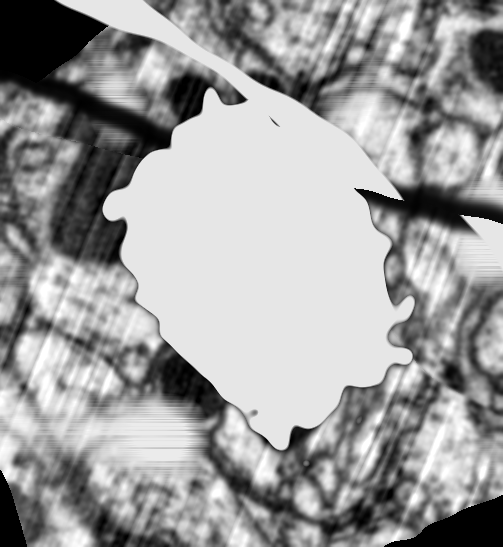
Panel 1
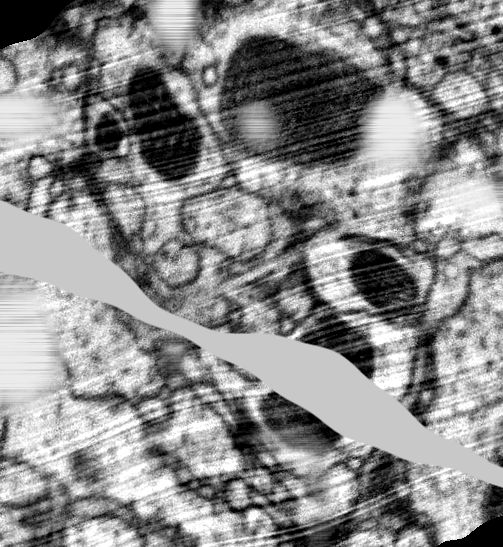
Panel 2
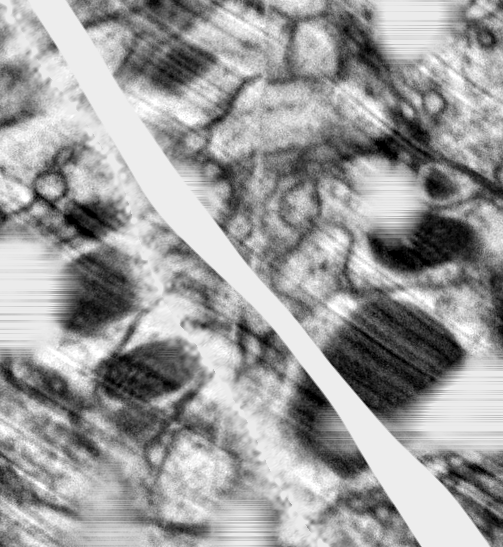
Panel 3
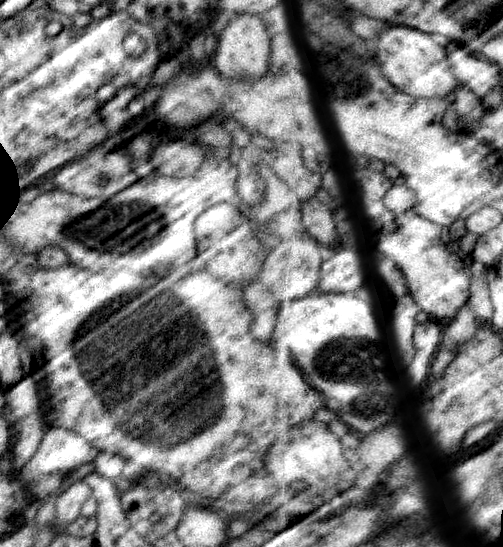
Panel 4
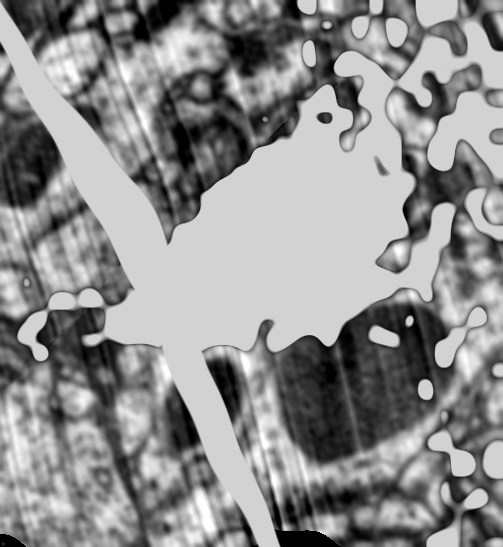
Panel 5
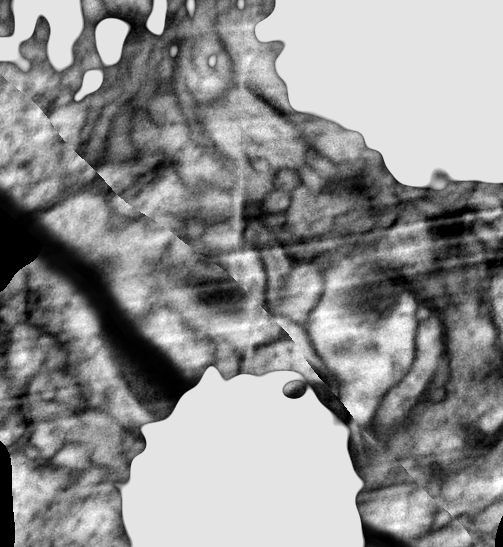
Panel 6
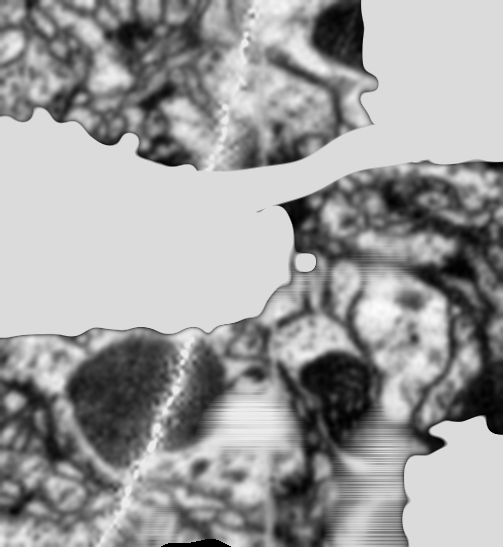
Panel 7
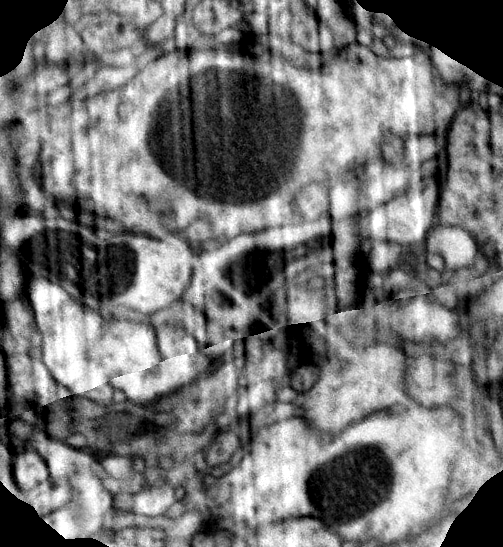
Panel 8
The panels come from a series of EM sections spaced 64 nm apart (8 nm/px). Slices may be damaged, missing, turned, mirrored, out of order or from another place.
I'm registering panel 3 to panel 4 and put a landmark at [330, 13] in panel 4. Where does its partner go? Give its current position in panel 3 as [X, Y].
[169, 7]

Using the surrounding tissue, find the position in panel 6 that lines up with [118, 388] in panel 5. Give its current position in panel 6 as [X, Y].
[101, 192]

